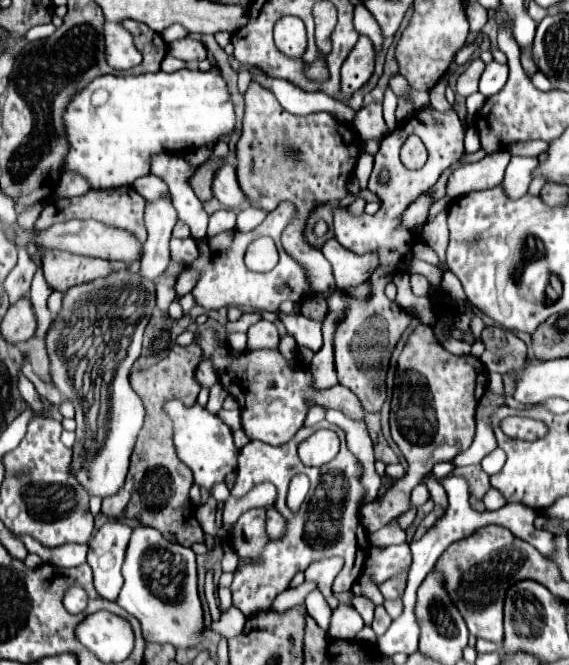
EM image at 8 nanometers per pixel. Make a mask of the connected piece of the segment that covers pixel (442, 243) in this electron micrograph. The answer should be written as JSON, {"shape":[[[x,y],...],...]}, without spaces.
{"shape":[[[440,212],[438,218],[424,226],[426,230],[426,242],[440,258],[440,270],[446,270],[446,248],[448,248],[448,226],[446,226],[446,214]]]}

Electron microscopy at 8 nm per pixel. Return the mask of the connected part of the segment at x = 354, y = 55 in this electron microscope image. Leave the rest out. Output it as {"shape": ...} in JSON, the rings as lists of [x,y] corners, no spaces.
{"shape":[[[360,36],[358,52],[350,52],[342,66],[342,84],[340,92],[334,96],[340,102],[348,102],[352,94],[366,84],[374,70],[374,48],[368,36]]]}

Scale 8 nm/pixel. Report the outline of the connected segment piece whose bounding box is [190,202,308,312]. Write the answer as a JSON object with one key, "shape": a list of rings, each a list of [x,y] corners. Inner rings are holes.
{"shape":[[[283,202],[272,210],[266,220],[256,226],[250,232],[240,232],[238,228],[220,232],[216,236],[206,236],[202,240],[196,240],[198,244],[198,258],[190,264],[192,270],[196,270],[200,274],[200,280],[196,282],[192,296],[196,300],[198,306],[206,308],[206,310],[218,310],[218,308],[228,308],[228,306],[238,306],[238,308],[252,308],[252,310],[270,310],[276,312],[278,306],[284,300],[290,300],[294,304],[298,304],[302,298],[306,298],[308,294],[308,278],[304,276],[304,270],[296,264],[296,260],[292,260],[282,244],[280,244],[280,234],[285,227],[290,223],[295,212],[295,207],[289,202]],[[260,236],[270,236],[274,238],[278,252],[280,252],[280,262],[276,264],[276,268],[272,272],[266,274],[258,274],[246,268],[244,264],[244,252],[246,246],[260,238]]]}

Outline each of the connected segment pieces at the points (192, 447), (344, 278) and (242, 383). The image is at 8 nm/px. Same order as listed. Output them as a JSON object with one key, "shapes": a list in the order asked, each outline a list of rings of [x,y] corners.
{"shapes":[[[[178,400],[166,404],[168,416],[172,416],[174,422],[174,444],[180,460],[192,470],[194,484],[200,488],[212,490],[216,482],[222,482],[226,474],[236,470],[236,458],[238,448],[232,442],[232,430],[214,414],[210,414],[206,408],[194,404],[192,408],[184,408]]],[[[336,238],[326,240],[322,252],[332,264],[336,286],[340,290],[348,290],[352,286],[366,282],[380,264],[376,252],[366,252],[362,256],[354,254],[348,248],[344,248]]],[[[210,328],[198,332],[194,340],[202,346],[204,358],[212,356],[222,386],[242,406],[240,408],[242,410],[242,428],[250,440],[260,440],[270,446],[280,446],[286,440],[290,440],[298,432],[298,428],[304,424],[304,418],[308,414],[308,400],[316,402],[318,406],[324,406],[324,408],[336,408],[344,416],[364,422],[364,408],[348,388],[344,388],[342,384],[336,384],[326,390],[314,388],[310,372],[292,368],[278,354],[278,350],[256,350],[256,352],[234,354],[226,344],[218,342],[216,332]]]]}

